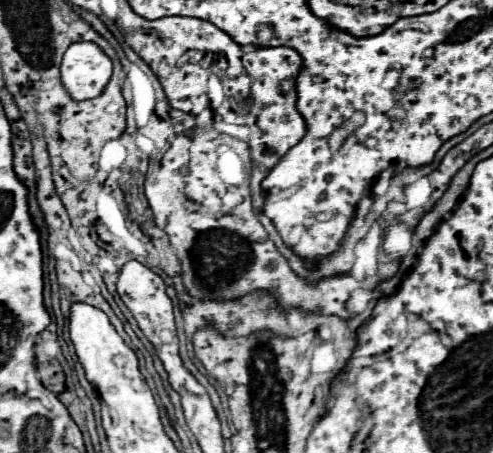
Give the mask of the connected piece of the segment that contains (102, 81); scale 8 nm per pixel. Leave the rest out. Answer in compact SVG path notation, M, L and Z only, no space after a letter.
M93 42L69 46L61 64L61 82L77 102L101 96L111 80L111 60Z

